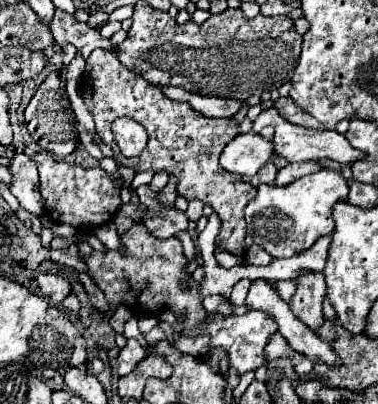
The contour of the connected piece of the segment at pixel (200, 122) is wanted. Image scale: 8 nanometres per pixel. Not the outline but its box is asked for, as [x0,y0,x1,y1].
[81,50,257,256]

